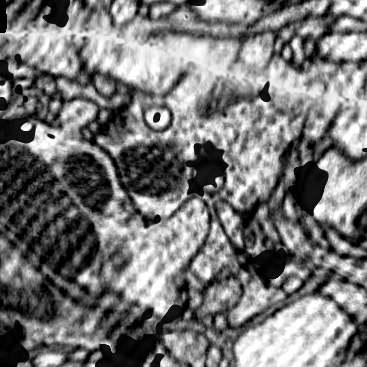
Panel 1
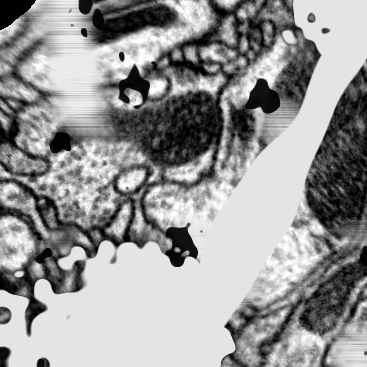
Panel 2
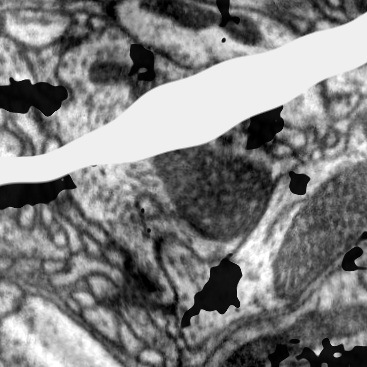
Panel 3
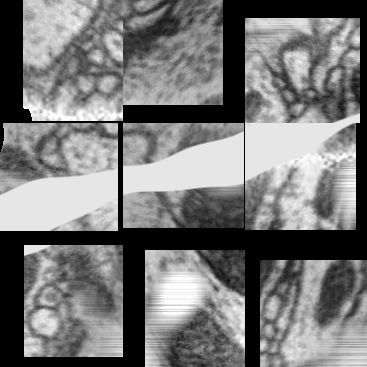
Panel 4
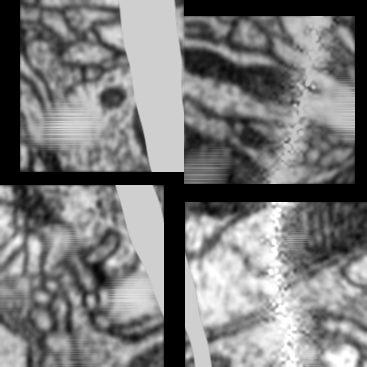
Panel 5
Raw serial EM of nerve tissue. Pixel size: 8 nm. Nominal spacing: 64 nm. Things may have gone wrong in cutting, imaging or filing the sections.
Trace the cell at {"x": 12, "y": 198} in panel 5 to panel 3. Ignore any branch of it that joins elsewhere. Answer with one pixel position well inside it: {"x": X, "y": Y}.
{"x": 28, "y": 215}

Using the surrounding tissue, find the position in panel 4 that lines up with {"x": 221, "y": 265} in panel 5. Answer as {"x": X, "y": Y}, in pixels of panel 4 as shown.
{"x": 143, "y": 206}

